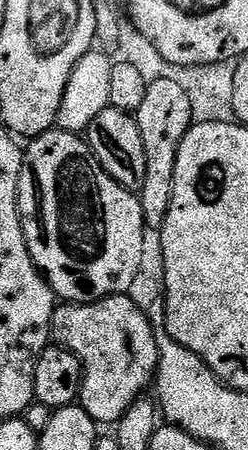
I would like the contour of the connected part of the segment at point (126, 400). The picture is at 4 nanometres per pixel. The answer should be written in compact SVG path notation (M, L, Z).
M127 294L108 296L105 300L95 300L93 304L61 303L52 319L52 335L55 343L62 348L69 348L80 359L84 368L84 381L80 387L80 407L96 420L97 425L115 425L130 410L134 401L141 399L144 392L153 387L160 355L158 342L154 338L152 321L149 313L139 308Z

